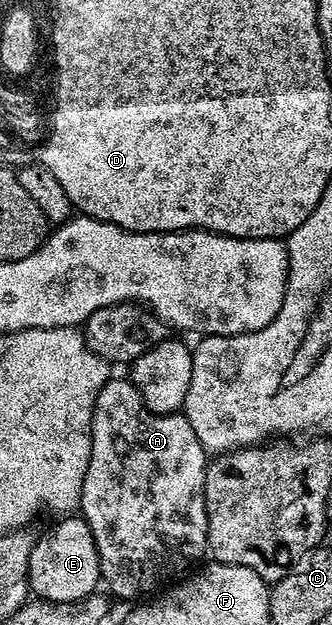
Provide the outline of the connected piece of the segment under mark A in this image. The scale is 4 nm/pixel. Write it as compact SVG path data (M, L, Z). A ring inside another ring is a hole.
M105 381L104 388L99 390L97 394L96 413L92 423L92 455L82 484L79 509L95 538L95 544L99 550L101 577L105 585L108 584L109 593L113 597L116 595L120 598L136 598L132 600L138 600L141 599L138 597L148 592L150 592L149 594L155 593L154 590L160 585L160 587L167 585L168 580L173 581L178 576L176 574L180 573L202 552L205 553L208 540L208 521L206 520L206 504L204 503L204 469L208 466L210 458L183 413L155 414L150 412L146 408L142 396L138 396L138 392L132 387L131 381Z

